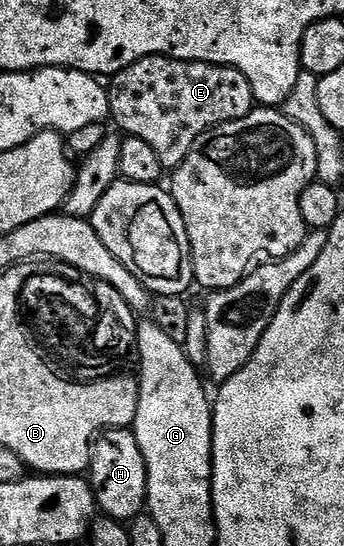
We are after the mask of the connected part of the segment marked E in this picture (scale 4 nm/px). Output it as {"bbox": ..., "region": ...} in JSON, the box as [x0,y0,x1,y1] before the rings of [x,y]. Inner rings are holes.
{"bbox":[108,57,255,170],"region":[[[144,57],[131,67],[114,73],[108,82],[109,117],[125,137],[138,137],[149,144],[159,158],[162,170],[178,169],[187,159],[195,139],[217,125],[243,119],[255,107],[251,83],[247,75],[229,65],[212,65],[202,61],[180,61],[174,57]]]}

